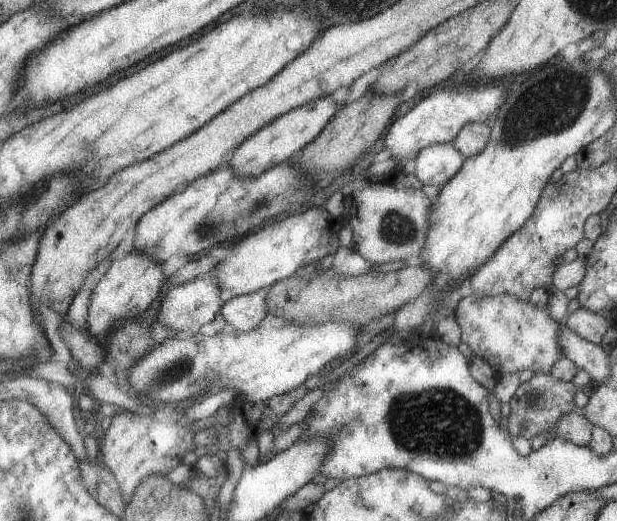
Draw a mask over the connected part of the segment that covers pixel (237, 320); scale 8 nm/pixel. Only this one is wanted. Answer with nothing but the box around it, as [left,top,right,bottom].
[223,288,269,332]

